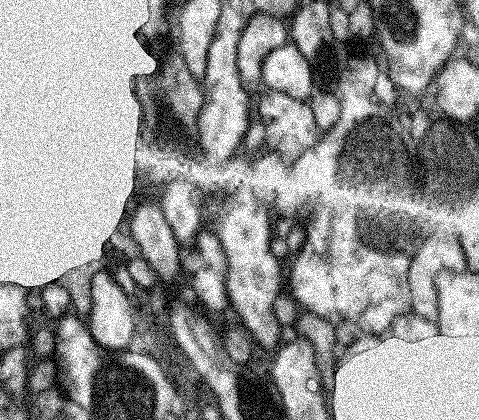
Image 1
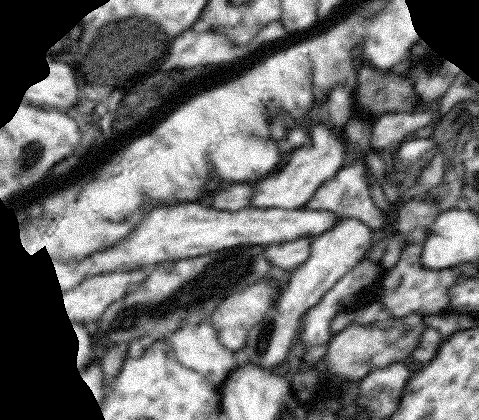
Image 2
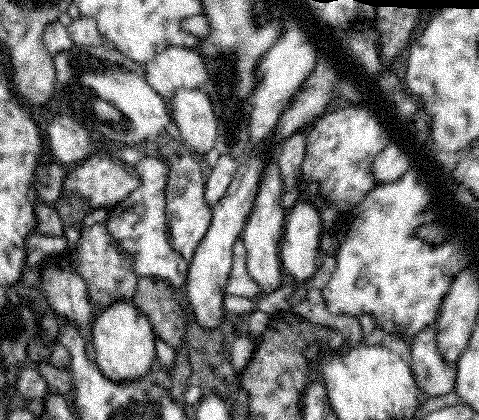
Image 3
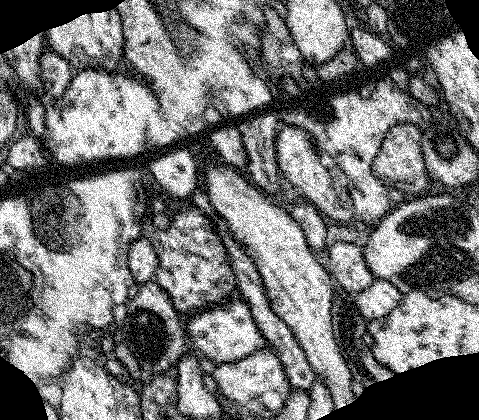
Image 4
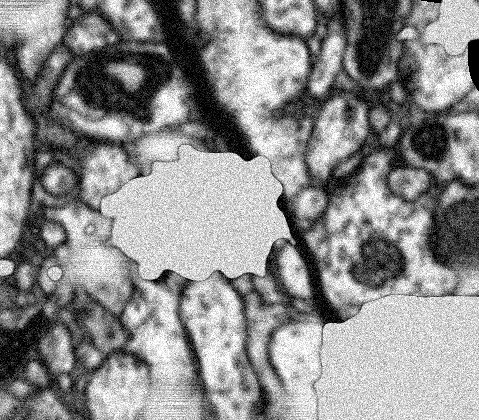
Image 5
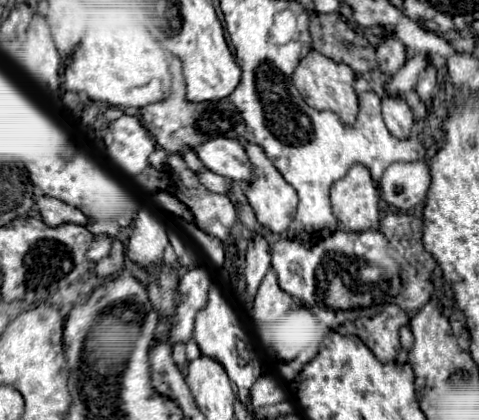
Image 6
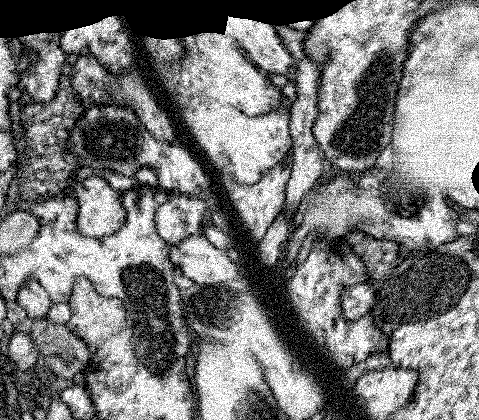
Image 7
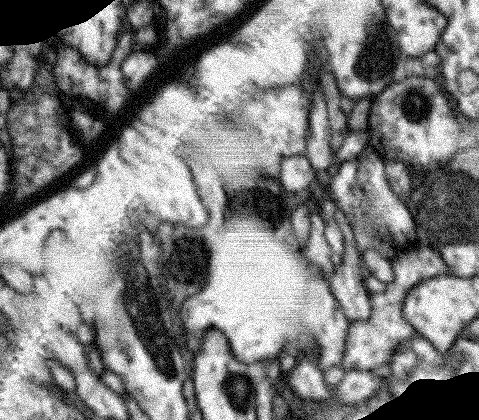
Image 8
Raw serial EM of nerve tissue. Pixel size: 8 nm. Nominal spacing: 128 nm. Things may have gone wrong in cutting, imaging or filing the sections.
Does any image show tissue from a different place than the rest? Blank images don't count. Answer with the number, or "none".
none

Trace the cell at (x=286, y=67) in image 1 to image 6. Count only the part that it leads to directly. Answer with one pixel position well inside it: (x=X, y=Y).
(x=220, y=331)

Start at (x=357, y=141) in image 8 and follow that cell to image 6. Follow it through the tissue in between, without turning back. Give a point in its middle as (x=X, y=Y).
(x=99, y=248)

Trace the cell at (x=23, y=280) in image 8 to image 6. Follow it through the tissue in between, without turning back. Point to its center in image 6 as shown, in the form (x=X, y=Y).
(x=396, y=116)

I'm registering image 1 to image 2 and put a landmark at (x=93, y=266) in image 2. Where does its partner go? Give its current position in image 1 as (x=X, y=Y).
(x=223, y=25)

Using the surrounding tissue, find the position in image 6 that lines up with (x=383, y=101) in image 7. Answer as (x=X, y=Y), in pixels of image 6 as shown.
(x=77, y=360)

